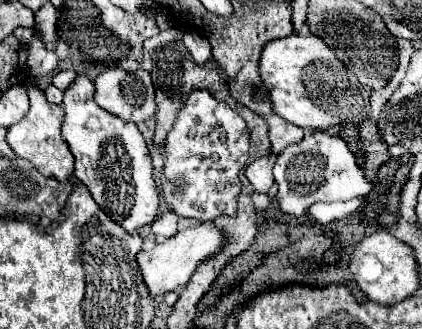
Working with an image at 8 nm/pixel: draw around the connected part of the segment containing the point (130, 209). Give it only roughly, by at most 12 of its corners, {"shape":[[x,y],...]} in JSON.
{"shape":[[65,90],[75,178],[127,232],[159,214],[139,128]]}

